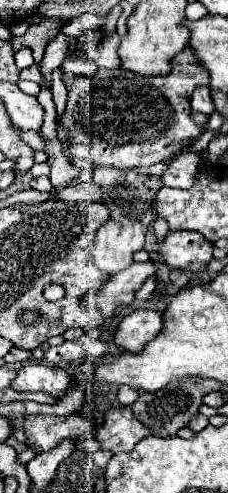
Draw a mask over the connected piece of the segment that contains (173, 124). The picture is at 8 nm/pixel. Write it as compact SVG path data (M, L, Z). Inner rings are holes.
M185 47L171 61L169 75L147 77L117 67L97 69L93 79L63 71L63 81L69 91L67 109L59 123L69 131L65 153L71 159L87 159L99 167L133 169L165 161L195 141L209 119L189 105L193 89L209 83L207 69L193 59L191 47Z

